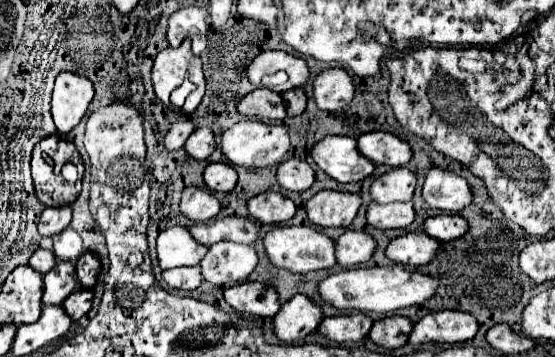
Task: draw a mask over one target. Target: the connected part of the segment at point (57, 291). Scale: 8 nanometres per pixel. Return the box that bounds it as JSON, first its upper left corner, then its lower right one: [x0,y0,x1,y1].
[42,262,76,306]

